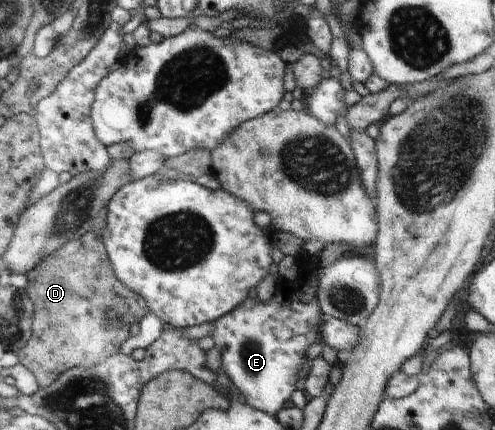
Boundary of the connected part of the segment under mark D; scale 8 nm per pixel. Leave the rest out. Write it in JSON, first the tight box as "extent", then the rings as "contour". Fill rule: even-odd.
{"extent":[17,231,151,388],"contour":[[[94,231],[85,233],[80,239],[64,245],[60,251],[48,255],[25,275],[26,293],[30,299],[34,299],[34,339],[29,339],[26,347],[22,347],[22,351],[18,351],[17,356],[19,363],[34,374],[40,388],[56,382],[56,377],[64,374],[66,369],[90,367],[98,361],[102,363],[104,359],[116,355],[122,343],[130,337],[130,325],[151,313],[142,295],[128,289],[116,278],[105,245]],[[106,311],[114,311],[122,325],[112,327],[104,319]]]}

